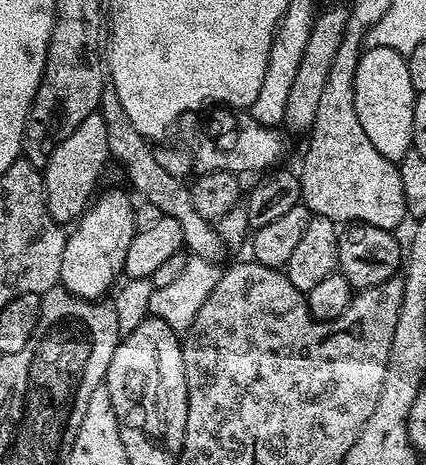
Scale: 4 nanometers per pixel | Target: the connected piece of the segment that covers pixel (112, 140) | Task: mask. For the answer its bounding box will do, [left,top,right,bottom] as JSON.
[99,77,227,262]

